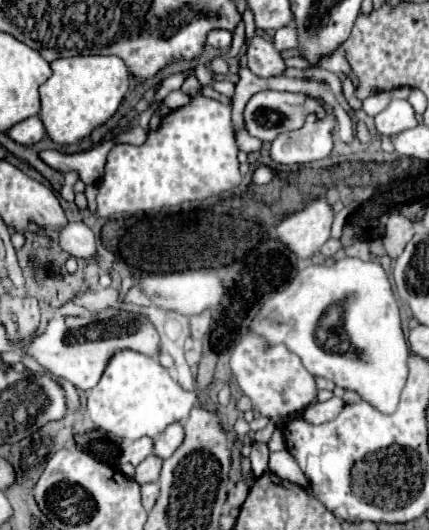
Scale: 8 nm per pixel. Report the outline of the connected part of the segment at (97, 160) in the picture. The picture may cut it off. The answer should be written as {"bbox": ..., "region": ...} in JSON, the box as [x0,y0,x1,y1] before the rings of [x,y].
{"bbox":[38,141,114,185],"region":[[[104,141],[98,147],[86,151],[86,153],[76,153],[76,155],[68,155],[68,153],[60,153],[60,151],[38,151],[38,157],[50,165],[52,169],[58,169],[62,173],[68,171],[78,171],[80,179],[90,185],[96,179],[102,177],[104,171],[104,163],[106,163],[106,155],[108,151],[114,147],[114,141]]]}

